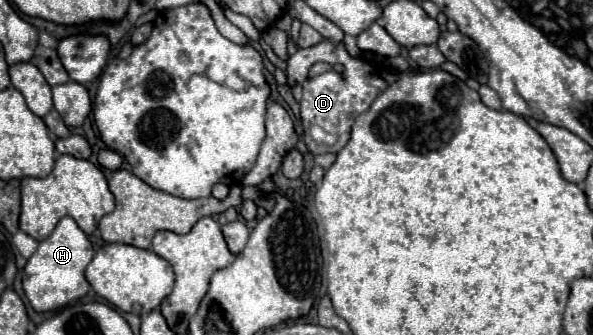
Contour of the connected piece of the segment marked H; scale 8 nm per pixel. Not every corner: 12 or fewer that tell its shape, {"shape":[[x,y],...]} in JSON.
{"shape":[[71,217],[23,269],[23,289],[37,313],[81,299],[93,259]]}

